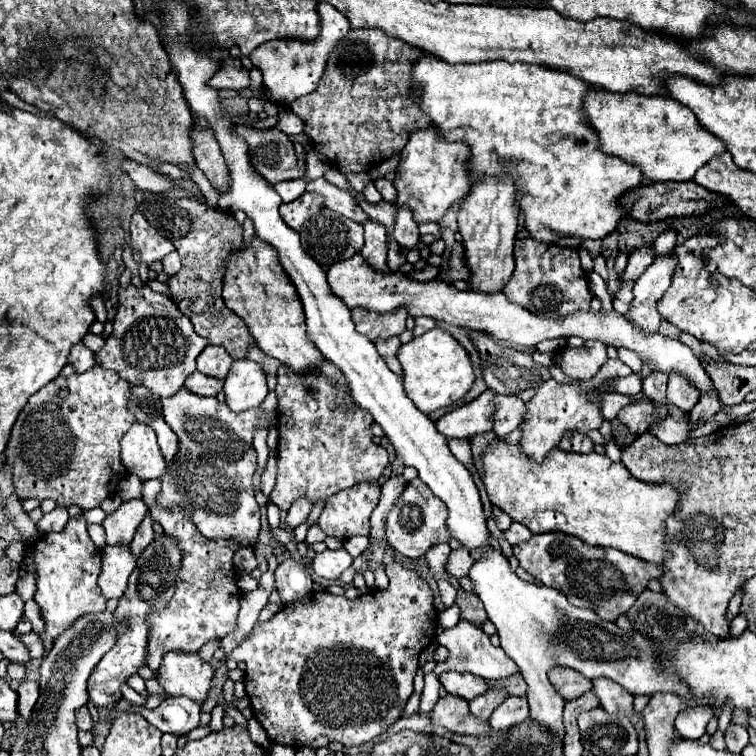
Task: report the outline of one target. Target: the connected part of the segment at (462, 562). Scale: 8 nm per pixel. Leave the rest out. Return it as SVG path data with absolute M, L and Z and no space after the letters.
M452 550L450 558L448 558L448 574L452 574L454 578L462 578L468 576L468 570L472 568L472 562L476 562L476 558L482 558L480 550Z

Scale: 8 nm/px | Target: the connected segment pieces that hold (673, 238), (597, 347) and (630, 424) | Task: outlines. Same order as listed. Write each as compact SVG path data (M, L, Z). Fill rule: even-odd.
M666 228L656 240L654 240L654 250L656 250L656 256L658 254L664 254L666 250L670 252L674 246L678 244L678 232L674 228Z
M584 342L582 348L564 346L556 352L556 358L564 374L574 380L592 378L608 360L606 346L602 342Z
M640 400L640 402L632 402L628 406L624 406L616 420L622 422L632 434L642 434L648 430L648 424L650 424L650 416L652 416L652 410L654 410L654 404L652 400Z

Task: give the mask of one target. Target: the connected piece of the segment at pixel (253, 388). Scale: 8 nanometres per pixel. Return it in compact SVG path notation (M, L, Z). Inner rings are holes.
M250 358L234 360L224 380L224 394L226 404L234 412L260 406L268 394L266 374L262 366Z

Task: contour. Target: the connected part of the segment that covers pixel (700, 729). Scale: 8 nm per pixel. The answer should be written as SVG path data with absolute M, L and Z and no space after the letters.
M686 708L676 716L674 728L682 738L698 740L706 732L706 724L712 716L714 716L712 708Z

